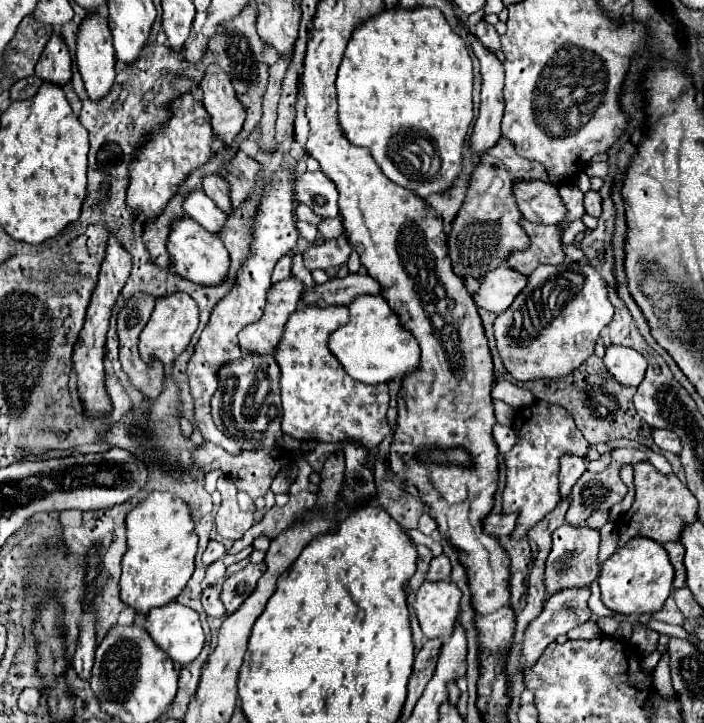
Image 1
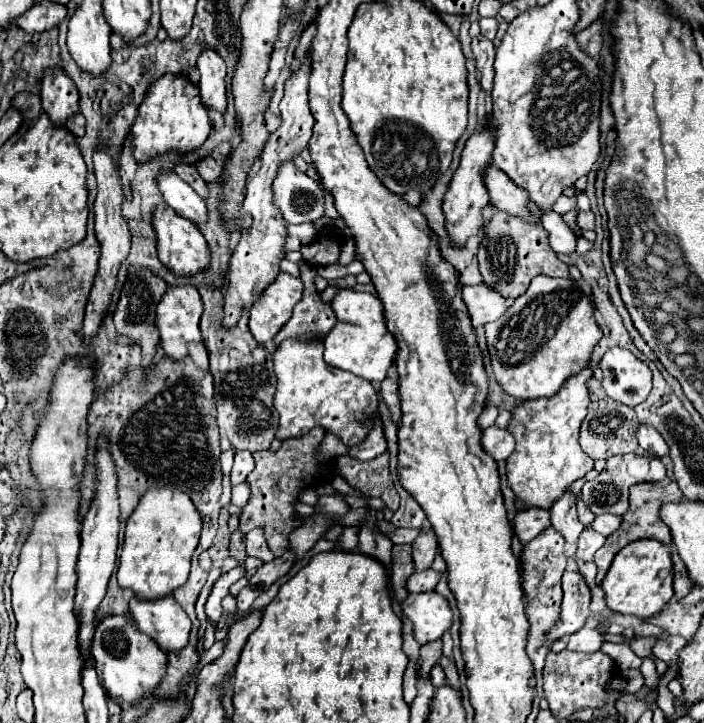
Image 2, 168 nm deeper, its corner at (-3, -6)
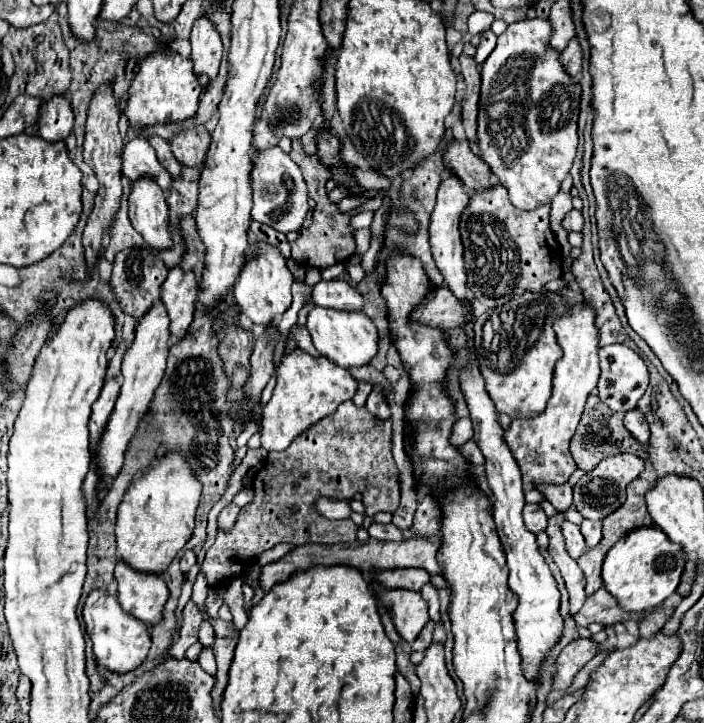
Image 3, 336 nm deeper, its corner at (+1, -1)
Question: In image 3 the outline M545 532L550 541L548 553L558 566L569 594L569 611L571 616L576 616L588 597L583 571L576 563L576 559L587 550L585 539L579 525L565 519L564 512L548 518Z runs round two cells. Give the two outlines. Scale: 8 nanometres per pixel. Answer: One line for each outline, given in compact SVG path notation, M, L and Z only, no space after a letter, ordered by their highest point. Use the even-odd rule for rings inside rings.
M559 512L555 516L548 518L548 526L545 532L549 536L549 546L547 546L550 557L558 566L565 583L565 588L569 594L569 611L571 616L576 616L578 611L584 607L587 599L585 591L585 578L583 571L576 563L576 559L570 557L565 548L565 539L561 534L560 523L565 519L564 512Z
M564 519L560 523L560 528L561 534L563 534L563 538L565 539L565 548L568 554L570 554L570 557L577 559L587 550L579 525Z

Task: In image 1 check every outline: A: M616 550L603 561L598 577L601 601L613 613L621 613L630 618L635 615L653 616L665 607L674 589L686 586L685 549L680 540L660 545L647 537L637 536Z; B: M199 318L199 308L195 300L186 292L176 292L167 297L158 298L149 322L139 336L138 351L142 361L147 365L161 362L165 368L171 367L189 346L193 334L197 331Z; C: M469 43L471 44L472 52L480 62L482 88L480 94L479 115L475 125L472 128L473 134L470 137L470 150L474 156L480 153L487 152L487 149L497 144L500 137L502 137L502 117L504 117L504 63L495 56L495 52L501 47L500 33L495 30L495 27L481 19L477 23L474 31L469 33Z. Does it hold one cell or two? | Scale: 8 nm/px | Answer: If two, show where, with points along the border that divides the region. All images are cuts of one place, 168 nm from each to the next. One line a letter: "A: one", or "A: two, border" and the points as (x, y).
A: two, border (663, 545), (673, 570), (672, 586), (674, 588)
B: one
C: two, border (473, 31), (478, 40), (486, 48), (494, 52)

